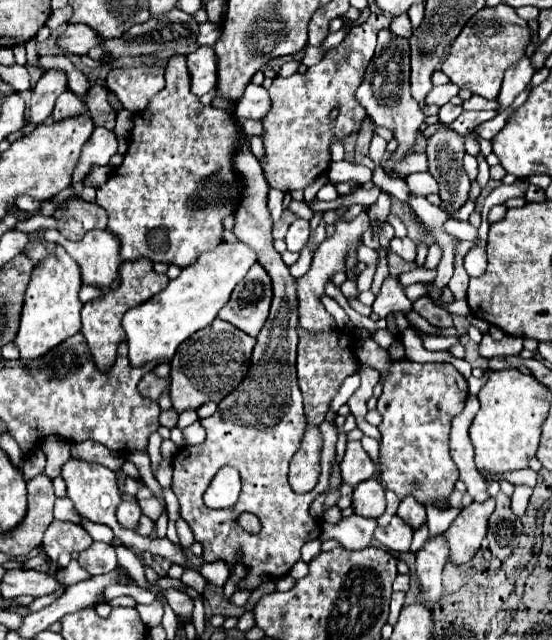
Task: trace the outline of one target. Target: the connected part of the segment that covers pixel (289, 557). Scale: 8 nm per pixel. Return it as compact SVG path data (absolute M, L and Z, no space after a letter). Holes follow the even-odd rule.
M241 147L239 153L235 155L235 171L243 177L245 181L245 189L243 189L243 199L241 199L241 205L235 213L235 229L233 233L237 235L239 241L243 241L245 245L249 245L255 255L257 255L257 263L269 273L271 277L271 283L273 283L273 301L271 301L271 313L269 313L269 319L265 323L265 329L261 329L261 333L257 335L257 345L253 349L253 357L251 357L251 367L249 367L249 373L247 377L241 381L241 385L229 393L217 407L215 415L211 417L205 417L205 419L199 419L199 423L205 427L207 431L207 439L201 443L201 445L193 445L193 447L183 447L179 449L179 453L175 455L173 459L173 493L177 495L179 503L181 503L181 517L189 523L189 527L193 529L195 533L195 539L199 543L203 543L203 559L205 561L217 561L217 559L223 559L227 561L229 565L235 563L235 553L237 551L243 551L243 563L249 571L247 579L243 581L241 587L245 589L255 589L259 585L259 575L261 573L267 573L271 577L281 577L285 573L289 573L289 569L301 559L301 547L313 539L315 531L317 535L321 533L321 527L317 525L317 521L309 515L309 505L313 503L313 499L327 489L327 483L329 483L329 469L331 469L331 463L333 463L333 457L335 457L335 441L337 441L337 429L331 425L331 423L321 423L319 425L319 431L323 435L323 447L321 447L321 475L319 475L319 481L315 485L315 489L307 491L307 493L295 493L289 485L289 479L287 479L287 473L289 473L289 461L291 457L299 451L301 447L301 439L303 439L303 433L307 429L307 417L303 413L303 397L301 397L301 391L299 391L299 385L297 385L297 373L295 373L295 351L297 351L297 323L299 323L299 317L297 317L297 287L295 287L295 279L293 275L289 273L289 267L283 263L281 255L273 249L273 237L271 237L271 227L273 227L273 221L269 217L269 211L267 211L267 191L269 191L269 185L267 185L267 179L263 175L263 169L259 165L259 161L255 159L255 155L247 149L247 147ZM221 467L235 467L239 473L241 473L241 481L243 481L243 489L241 489L241 495L237 499L237 503L233 507L227 507L227 509L209 509L205 503L203 503L203 493L209 485L209 481L213 479L213 475L221 469ZM243 511L249 511L249 513L255 513L263 527L261 527L261 533L259 535L251 535L247 531L243 531L235 519L237 515L241 515Z

